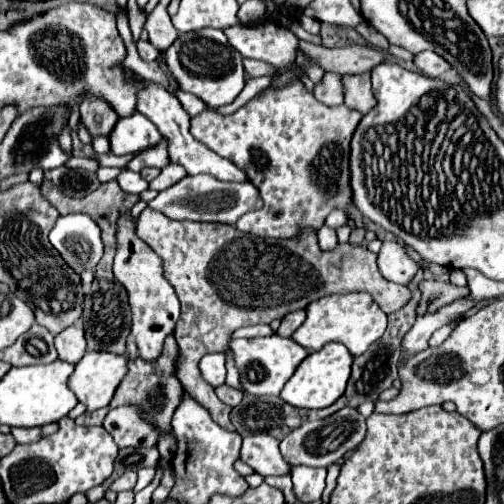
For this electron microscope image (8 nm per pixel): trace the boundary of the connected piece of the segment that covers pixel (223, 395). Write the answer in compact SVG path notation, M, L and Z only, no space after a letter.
M219 385L219 387L215 389L215 393L217 393L217 397L219 397L223 403L227 403L229 407L235 407L235 405L243 399L243 391L239 391L239 389L235 389L235 387L229 387L229 385Z

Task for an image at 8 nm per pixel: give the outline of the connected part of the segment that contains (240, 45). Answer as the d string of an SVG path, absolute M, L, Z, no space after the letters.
M275 21L259 25L231 25L225 29L229 43L247 59L261 59L275 69L295 61L297 37Z

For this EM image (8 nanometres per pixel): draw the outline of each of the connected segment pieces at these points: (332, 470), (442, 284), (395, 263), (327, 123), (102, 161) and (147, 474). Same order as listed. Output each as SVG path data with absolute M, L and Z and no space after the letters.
M336 464L330 465L328 468L327 477L326 477L326 487L322 493L322 502L329 503L329 499L333 489L337 485L337 478L340 474L340 467Z
M423 279L419 283L421 289L421 303L419 303L419 315L421 313L433 313L433 309L439 309L445 305L445 301L455 301L457 297L465 297L469 293L469 287L457 287L449 281L435 281L435 279Z
M383 241L377 257L377 267L387 281L407 285L415 277L419 265L405 253L403 245L397 241Z
M293 79L281 89L263 89L249 103L245 103L233 115L221 115L215 109L205 109L197 117L191 119L191 133L199 137L209 149L219 153L221 157L233 161L241 171L247 173L249 181L259 189L263 199L263 209L245 213L237 219L235 227L243 233L251 233L257 237L273 237L273 239L295 239L303 233L303 229L319 231L325 217L341 209L347 213L353 203L351 193L351 171L349 171L349 155L351 155L351 137L361 121L363 113L347 105L327 107L313 97L301 81Z
M109 152L108 154L95 154L92 157L98 161L99 167L123 168L126 167L127 163L131 161L134 155L127 154L125 156L116 156Z
M147 467L147 469L139 469L139 481L137 481L137 485L133 487L133 493L137 493L137 491L141 491L141 489L145 489L151 481L153 481L153 477L155 477L155 469L153 467Z

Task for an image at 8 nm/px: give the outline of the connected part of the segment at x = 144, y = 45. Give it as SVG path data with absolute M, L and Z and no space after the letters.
M139 41L137 49L139 49L141 59L145 59L145 61L155 61L159 57L159 51L149 41Z

